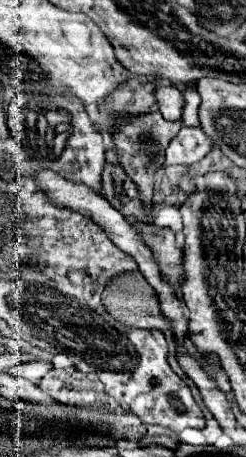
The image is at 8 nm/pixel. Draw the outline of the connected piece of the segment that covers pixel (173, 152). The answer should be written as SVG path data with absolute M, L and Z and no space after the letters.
M183 126L175 140L167 148L165 166L173 164L195 164L213 150L213 142L201 128Z

